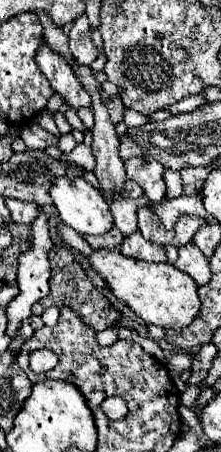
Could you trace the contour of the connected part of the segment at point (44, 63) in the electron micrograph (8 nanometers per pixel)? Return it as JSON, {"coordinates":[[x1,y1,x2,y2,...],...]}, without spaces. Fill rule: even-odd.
{"coordinates":[[42,44,42,48,36,54,36,64,40,72,48,78,52,90,60,94,72,110,90,106,90,94,82,88,72,68,66,64,66,60,60,54,52,52,46,44]]}

